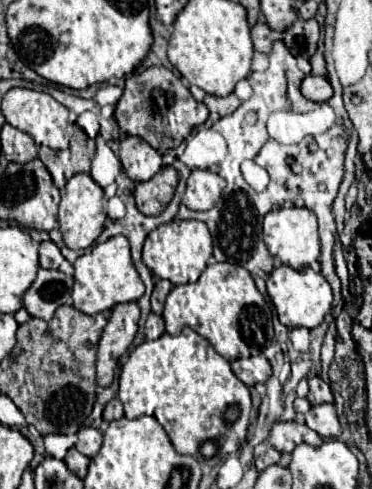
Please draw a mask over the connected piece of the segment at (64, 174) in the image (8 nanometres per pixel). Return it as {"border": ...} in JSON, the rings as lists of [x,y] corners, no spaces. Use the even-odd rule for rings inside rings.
{"border":[[[67,115],[67,127],[65,127],[65,133],[67,133],[67,137],[69,137],[69,147],[67,147],[67,149],[55,150],[49,149],[49,147],[40,147],[47,145],[37,145],[39,159],[41,159],[43,165],[49,169],[49,173],[51,173],[51,177],[53,177],[53,181],[55,181],[55,185],[57,185],[59,189],[63,189],[67,180],[73,175],[77,173],[88,173],[90,171],[91,160],[96,151],[96,143],[95,140],[89,138],[83,130],[81,136],[81,130],[82,129],[80,129],[76,123],[72,123],[68,120]]]}

